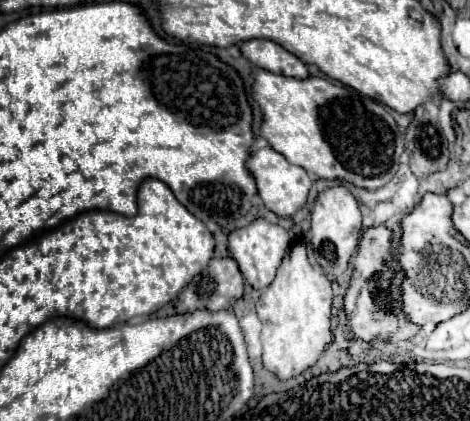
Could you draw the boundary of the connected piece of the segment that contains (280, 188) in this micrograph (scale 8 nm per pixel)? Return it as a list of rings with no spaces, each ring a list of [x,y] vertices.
[[[262,148],[248,160],[248,168],[250,168],[252,176],[256,178],[258,194],[264,200],[266,208],[276,212],[278,216],[292,218],[300,208],[306,206],[308,192],[310,192],[314,180],[308,176],[308,172],[302,166],[290,164],[280,152],[272,150],[272,148]]]

